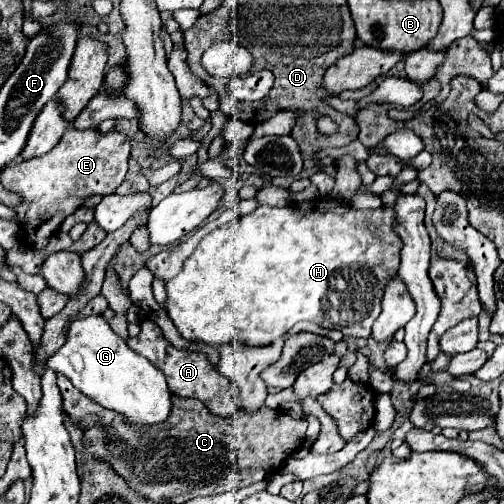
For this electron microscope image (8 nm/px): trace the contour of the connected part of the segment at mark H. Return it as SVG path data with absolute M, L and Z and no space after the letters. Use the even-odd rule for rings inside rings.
M330 196L310 200L310 202L292 202L290 206L284 206L284 208L260 205L252 214L238 216L230 224L220 226L202 238L202 242L196 246L194 254L186 260L182 272L166 282L164 308L166 308L168 316L172 318L174 326L178 328L178 332L186 340L192 340L192 342L198 340L198 342L204 342L210 346L220 346L220 344L228 344L228 342L242 342L244 346L268 346L274 340L278 340L282 334L286 334L296 322L302 322L302 320L316 322L318 326L328 328L328 330L340 330L344 336L368 338L372 334L372 324L380 314L380 300L384 296L388 278L392 278L392 274L396 274L396 270L398 270L400 250L402 250L402 240L394 234L394 210L388 206L380 206L376 210L356 210L350 204L334 200Z

